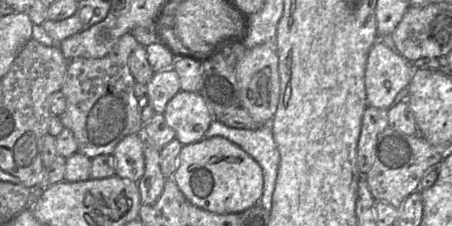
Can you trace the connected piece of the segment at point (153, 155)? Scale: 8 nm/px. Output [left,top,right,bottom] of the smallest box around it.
[137,143,165,205]

